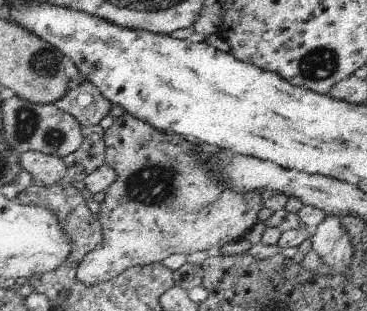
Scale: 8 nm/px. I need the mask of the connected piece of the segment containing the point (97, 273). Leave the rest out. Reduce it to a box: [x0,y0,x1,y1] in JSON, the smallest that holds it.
[76,113,264,285]

